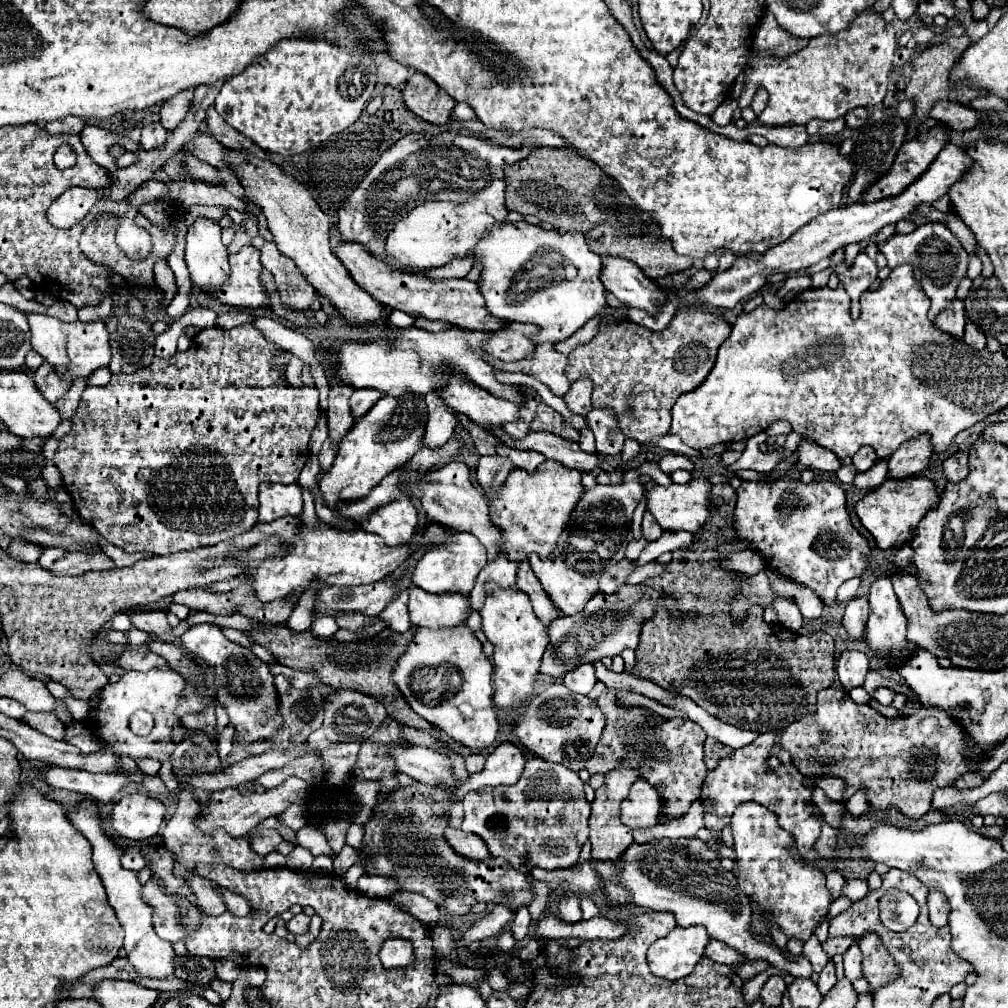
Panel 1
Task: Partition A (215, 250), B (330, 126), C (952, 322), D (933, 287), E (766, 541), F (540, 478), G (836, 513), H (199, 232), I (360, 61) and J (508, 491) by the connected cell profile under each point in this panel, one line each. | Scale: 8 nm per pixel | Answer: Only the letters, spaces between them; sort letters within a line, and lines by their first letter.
A H
B I
C
D
E G
F J

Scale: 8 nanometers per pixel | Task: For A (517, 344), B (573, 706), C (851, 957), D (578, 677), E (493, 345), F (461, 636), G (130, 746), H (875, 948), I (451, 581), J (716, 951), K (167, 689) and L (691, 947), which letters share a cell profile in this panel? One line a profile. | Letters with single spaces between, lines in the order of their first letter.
A E
B
C
D
F
G K
H
I
J
L

